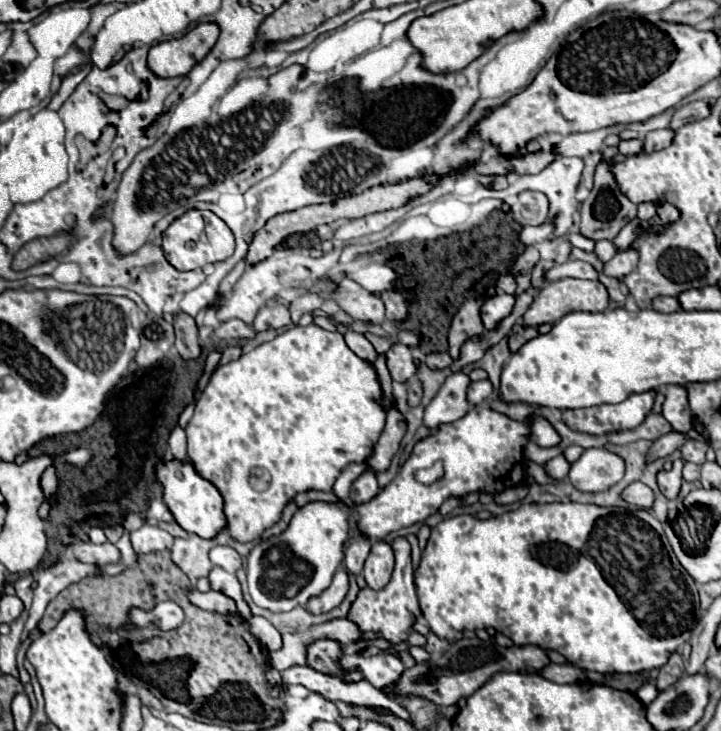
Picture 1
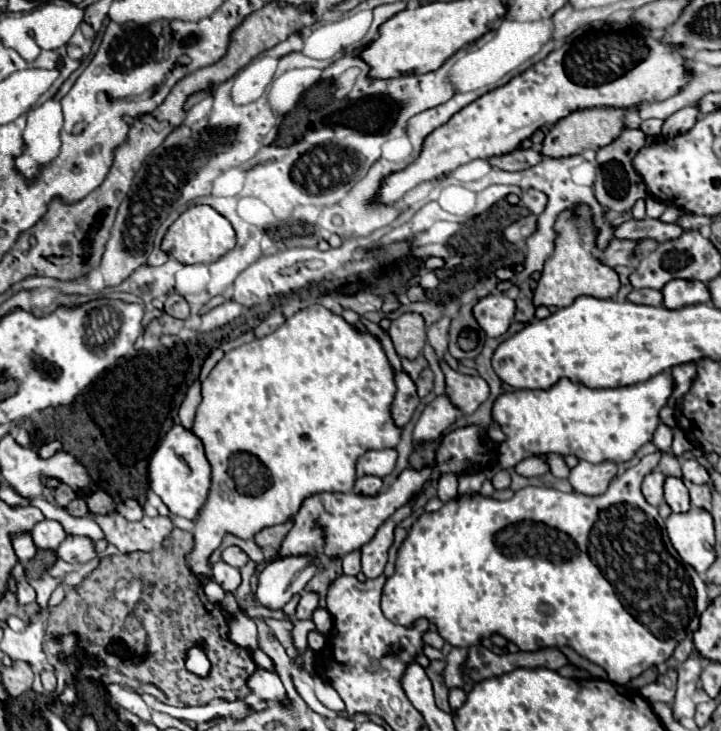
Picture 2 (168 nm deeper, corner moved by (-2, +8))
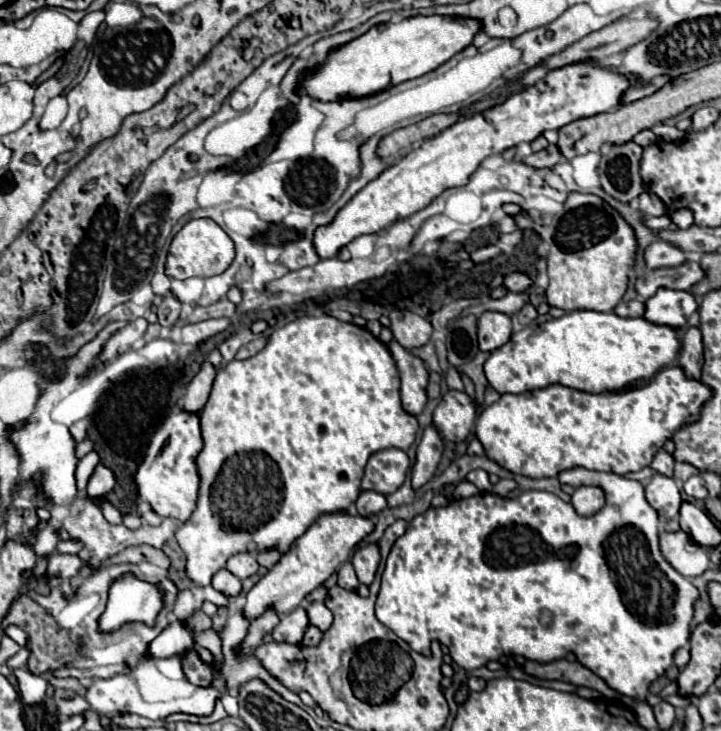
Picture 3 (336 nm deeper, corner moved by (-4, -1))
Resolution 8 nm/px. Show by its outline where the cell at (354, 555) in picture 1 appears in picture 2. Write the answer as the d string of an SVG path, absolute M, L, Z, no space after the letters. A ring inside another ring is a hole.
M351 551L343 557L343 573L345 575L357 575L361 571L361 551Z

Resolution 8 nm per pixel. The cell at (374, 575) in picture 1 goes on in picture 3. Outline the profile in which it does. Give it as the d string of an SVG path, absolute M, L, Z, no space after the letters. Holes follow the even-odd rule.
M367 544L363 548L359 548L353 556L351 556L351 564L355 568L355 574L359 578L359 582L367 584L373 582L373 576L375 576L375 570L377 570L377 564L379 564L379 550L377 550L377 544Z

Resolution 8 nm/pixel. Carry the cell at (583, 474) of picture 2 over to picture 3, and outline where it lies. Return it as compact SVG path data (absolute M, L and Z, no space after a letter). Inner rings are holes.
M579 486L579 488L575 488L575 492L571 496L571 504L573 504L577 514L581 514L581 516L593 516L595 512L599 512L603 508L605 496L603 496L601 488Z

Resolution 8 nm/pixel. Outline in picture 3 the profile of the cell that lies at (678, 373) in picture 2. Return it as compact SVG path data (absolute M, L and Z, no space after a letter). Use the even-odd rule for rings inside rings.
M687 326L681 338L681 350L679 350L679 362L677 362L689 378L699 380L701 378L701 366L703 366L703 342L701 342L701 330L699 326Z

